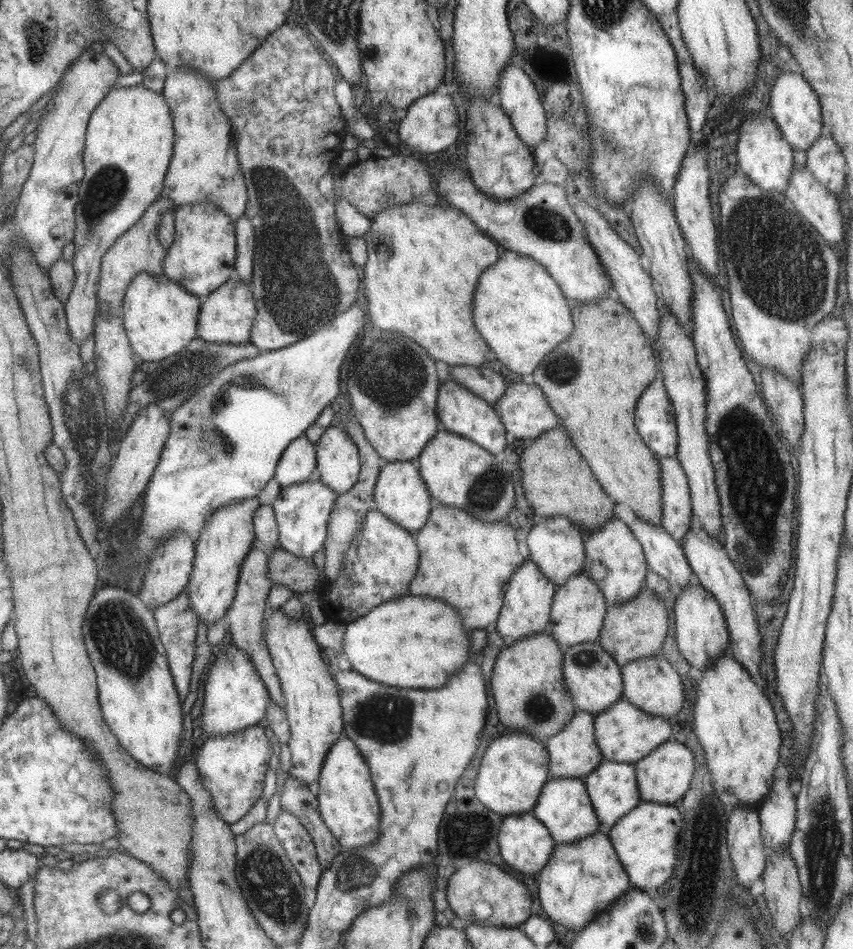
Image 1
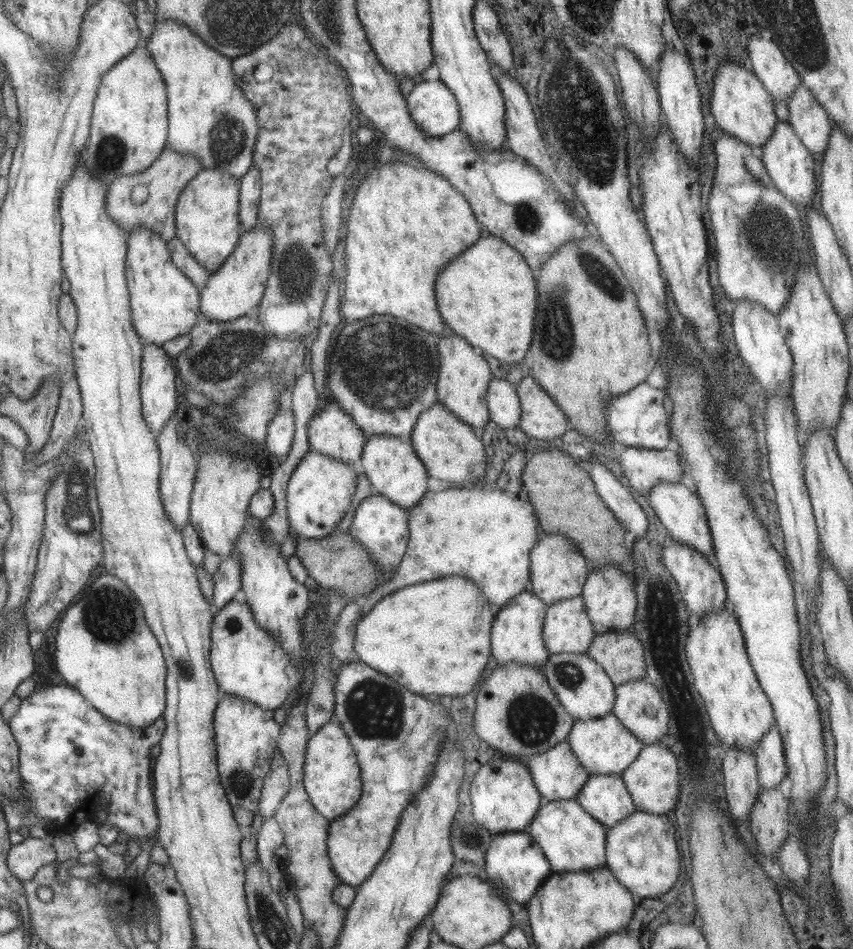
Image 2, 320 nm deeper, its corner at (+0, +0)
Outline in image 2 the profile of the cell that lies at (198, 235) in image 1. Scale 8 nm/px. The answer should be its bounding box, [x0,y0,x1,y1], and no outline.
[174,167,243,272]

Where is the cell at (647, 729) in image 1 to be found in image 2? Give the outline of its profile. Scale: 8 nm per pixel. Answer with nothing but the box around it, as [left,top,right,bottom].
[566,712,643,774]

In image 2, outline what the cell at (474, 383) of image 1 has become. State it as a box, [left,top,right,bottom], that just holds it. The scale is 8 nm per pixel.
[486,378,520,429]

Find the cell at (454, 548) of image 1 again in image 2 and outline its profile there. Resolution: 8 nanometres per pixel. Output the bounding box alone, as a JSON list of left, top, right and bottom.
[359,484,539,617]

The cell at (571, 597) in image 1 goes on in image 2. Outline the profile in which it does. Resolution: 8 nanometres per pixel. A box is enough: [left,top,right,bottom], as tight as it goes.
[542,595,595,654]

